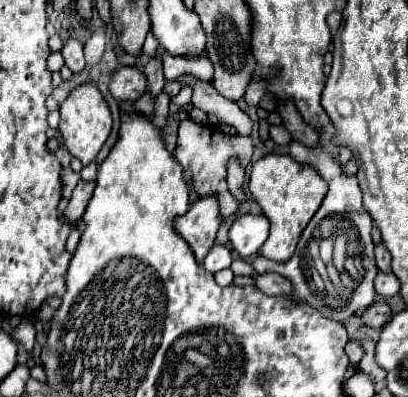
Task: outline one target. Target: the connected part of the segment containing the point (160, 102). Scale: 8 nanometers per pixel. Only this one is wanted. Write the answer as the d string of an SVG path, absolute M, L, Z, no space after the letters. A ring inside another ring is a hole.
M163 90L163 92L157 96L157 100L155 100L155 118L153 118L153 124L159 126L159 128L163 128L163 124L165 124L169 100L171 100L171 96L169 96L165 90Z

